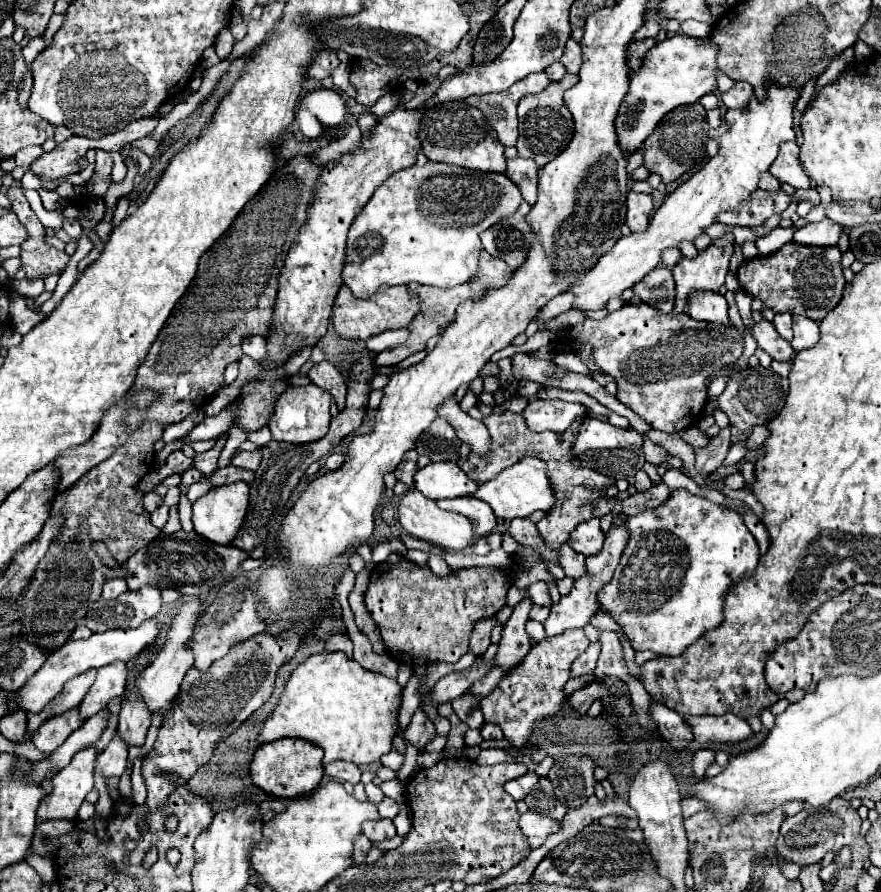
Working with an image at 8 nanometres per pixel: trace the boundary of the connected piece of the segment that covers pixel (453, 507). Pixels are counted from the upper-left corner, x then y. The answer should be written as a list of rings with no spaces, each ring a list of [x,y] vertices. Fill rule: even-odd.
[[[475,497],[443,499],[443,501],[437,501],[437,505],[443,507],[445,511],[453,511],[453,513],[465,515],[471,521],[473,533],[477,537],[487,537],[495,529],[495,525],[497,525],[491,507],[487,507],[487,503],[483,503],[483,501],[475,499]]]

